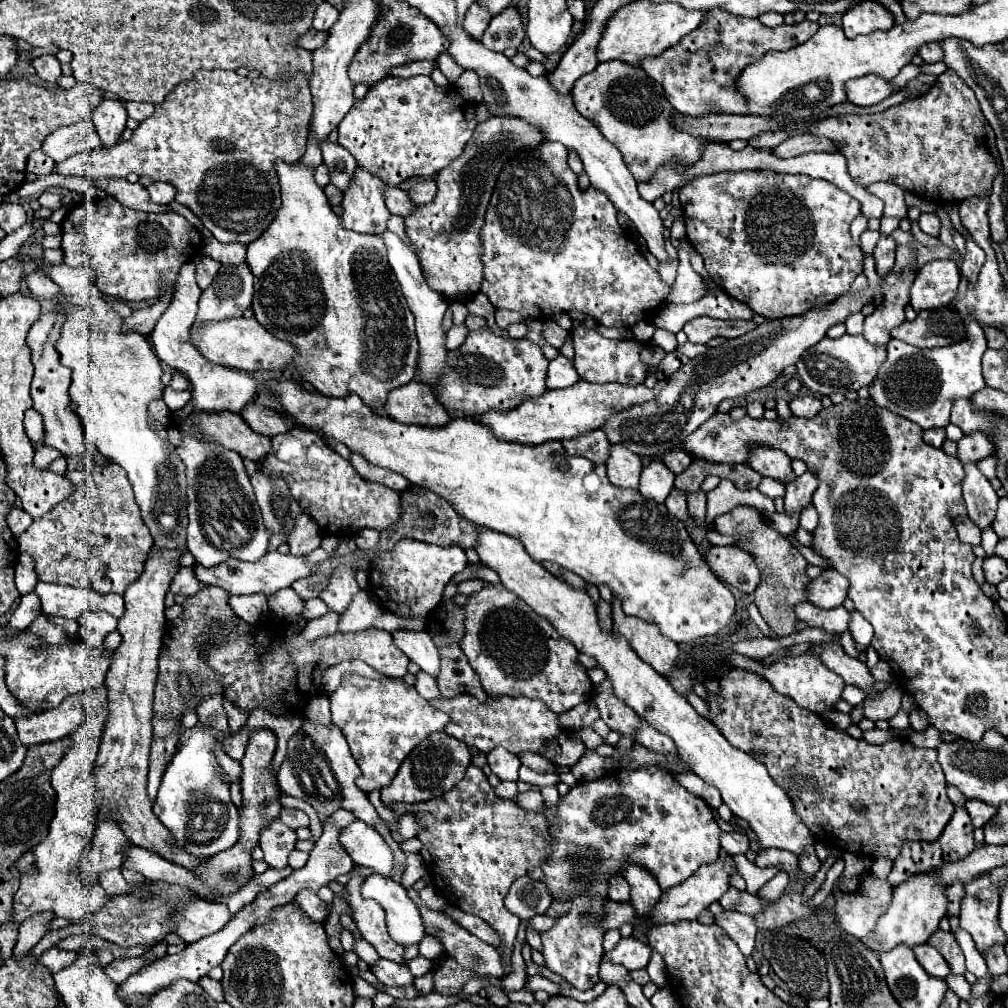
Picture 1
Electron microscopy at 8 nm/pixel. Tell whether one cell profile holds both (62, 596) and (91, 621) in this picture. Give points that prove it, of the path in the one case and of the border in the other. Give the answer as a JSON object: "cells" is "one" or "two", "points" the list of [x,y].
{"cells":"two","points":[[79,619],[81,615],[85,614],[85,611],[98,611],[105,612],[110,616],[113,615],[113,617],[117,618],[118,620]]}

